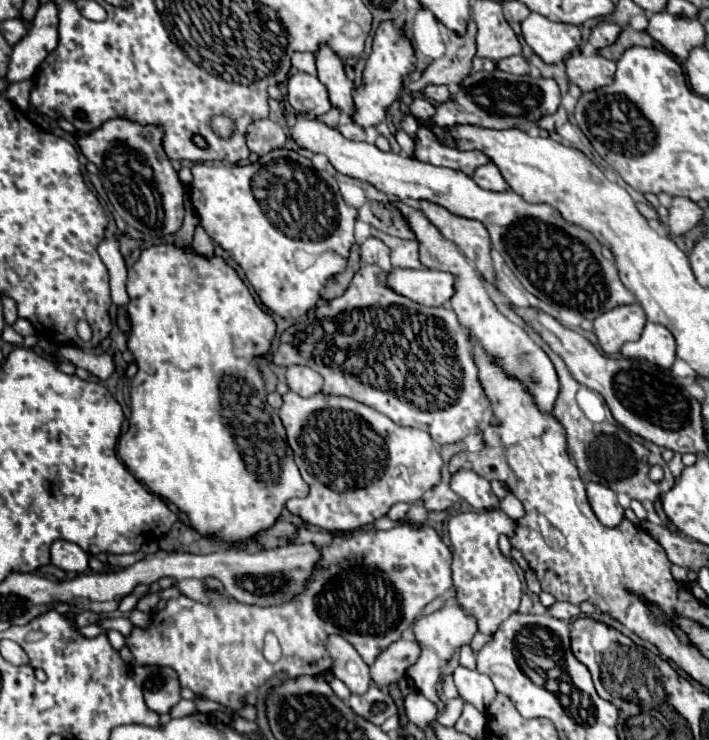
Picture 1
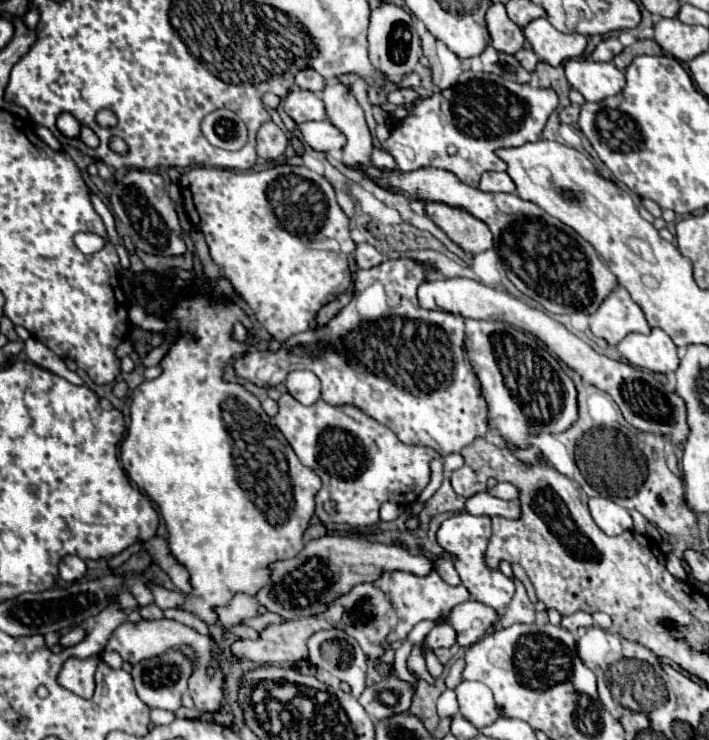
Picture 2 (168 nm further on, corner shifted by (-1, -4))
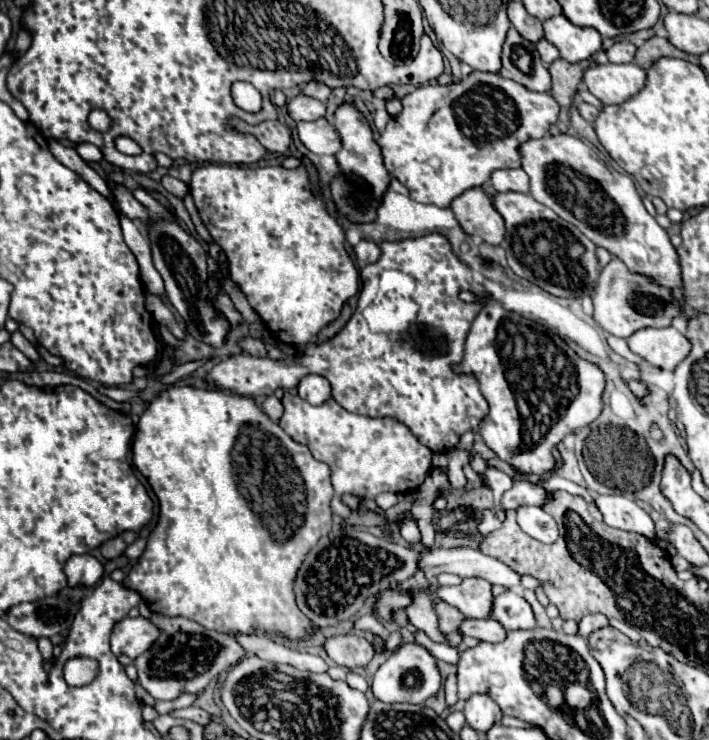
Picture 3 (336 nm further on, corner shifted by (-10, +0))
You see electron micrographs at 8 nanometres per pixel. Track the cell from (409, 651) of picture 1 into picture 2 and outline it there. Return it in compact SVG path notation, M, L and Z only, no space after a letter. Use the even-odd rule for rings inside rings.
M437 624L421 642L421 652L425 654L427 650L437 650L453 644L455 644L455 630L449 624Z

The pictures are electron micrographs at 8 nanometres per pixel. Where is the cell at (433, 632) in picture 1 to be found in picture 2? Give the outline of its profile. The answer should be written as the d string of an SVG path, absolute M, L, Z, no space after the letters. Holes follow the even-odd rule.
M473 598L457 604L449 614L449 624L457 632L459 646L471 646L483 638L483 634L499 620L497 612Z

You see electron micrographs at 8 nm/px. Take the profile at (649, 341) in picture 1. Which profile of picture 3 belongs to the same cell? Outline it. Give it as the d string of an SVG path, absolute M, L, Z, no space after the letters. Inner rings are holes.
M644 328L628 338L634 354L642 356L652 366L674 370L690 352L690 342L676 328Z

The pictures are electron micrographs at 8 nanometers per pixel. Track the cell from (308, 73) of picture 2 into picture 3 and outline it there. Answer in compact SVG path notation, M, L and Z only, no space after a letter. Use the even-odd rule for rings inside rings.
M308 82L304 88L302 88L302 94L306 96L312 96L314 100L320 100L322 104L326 104L328 96L330 96L330 88L320 84L320 82Z

